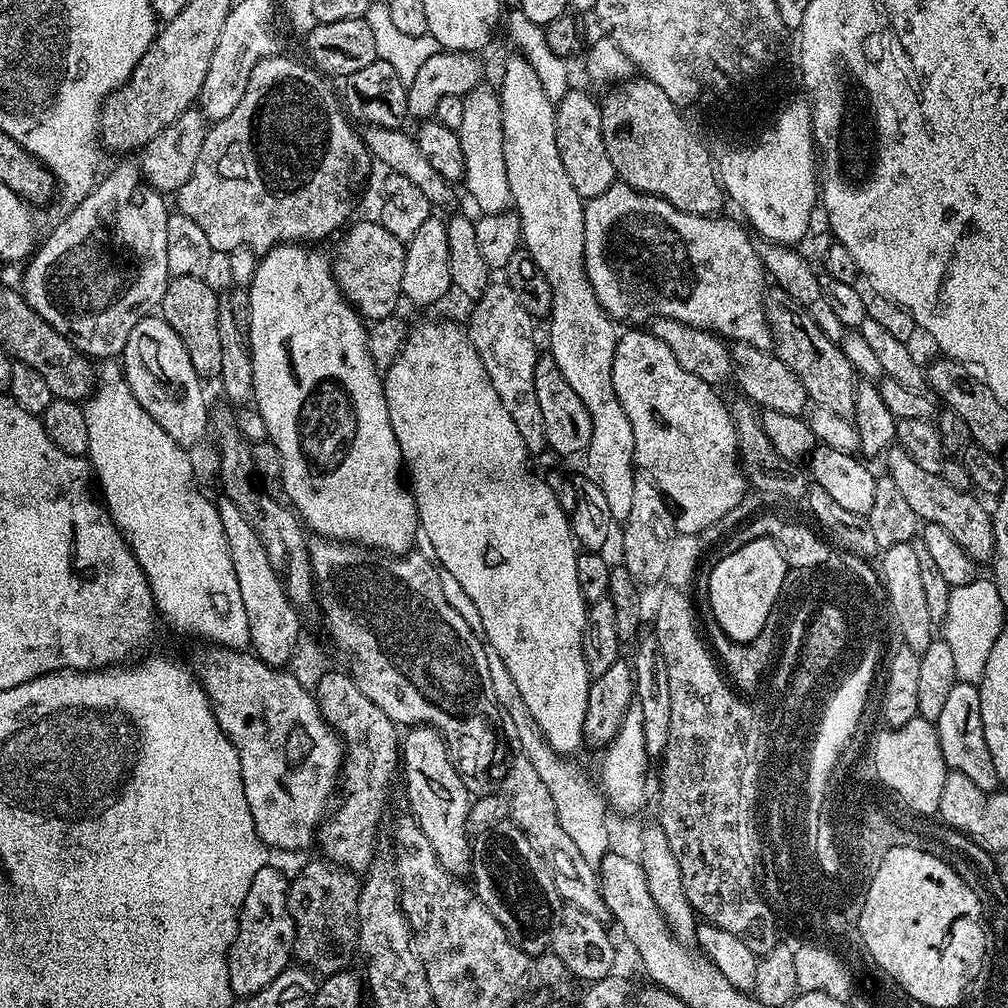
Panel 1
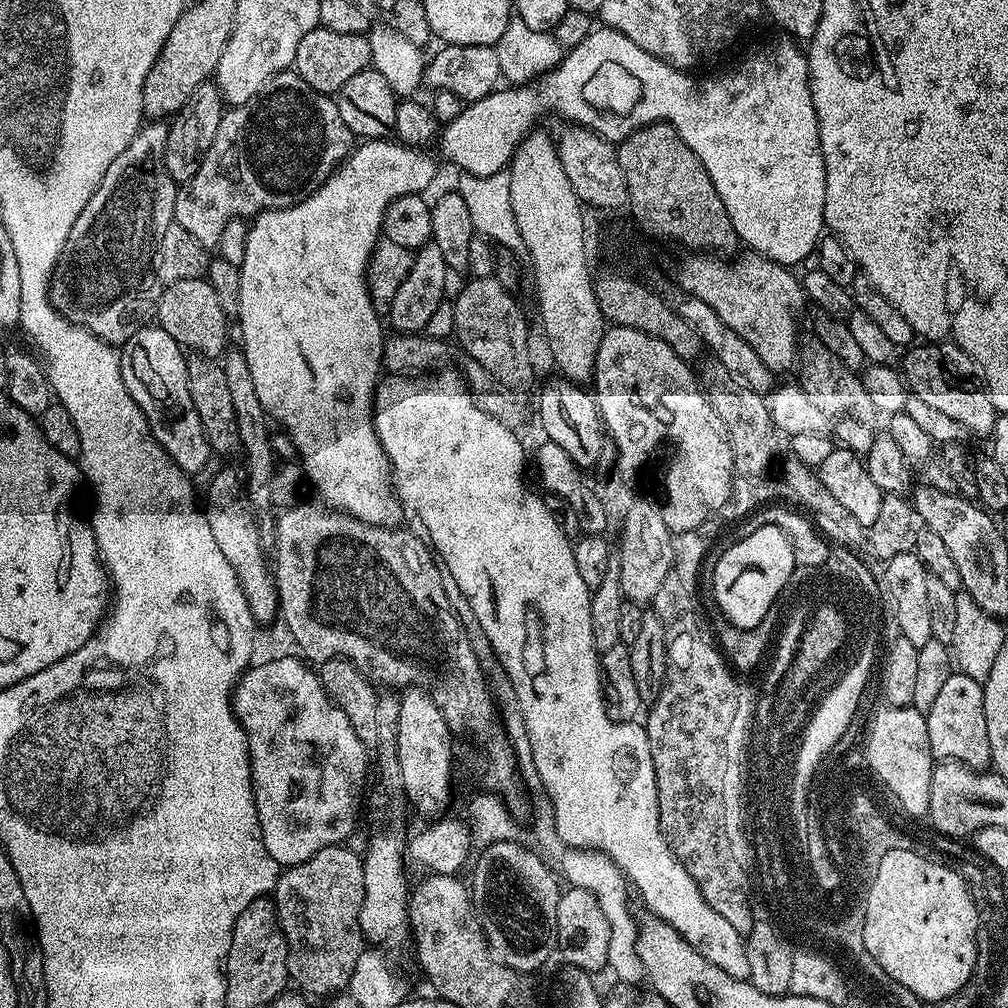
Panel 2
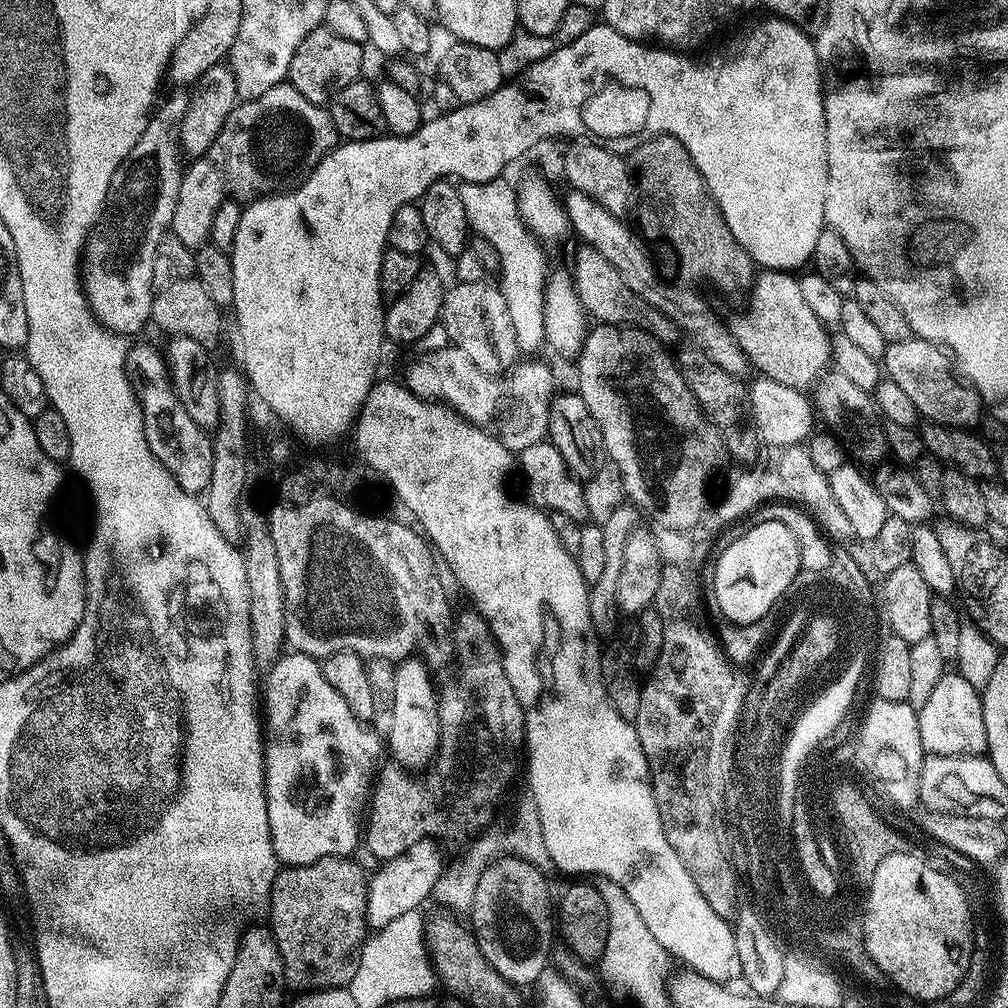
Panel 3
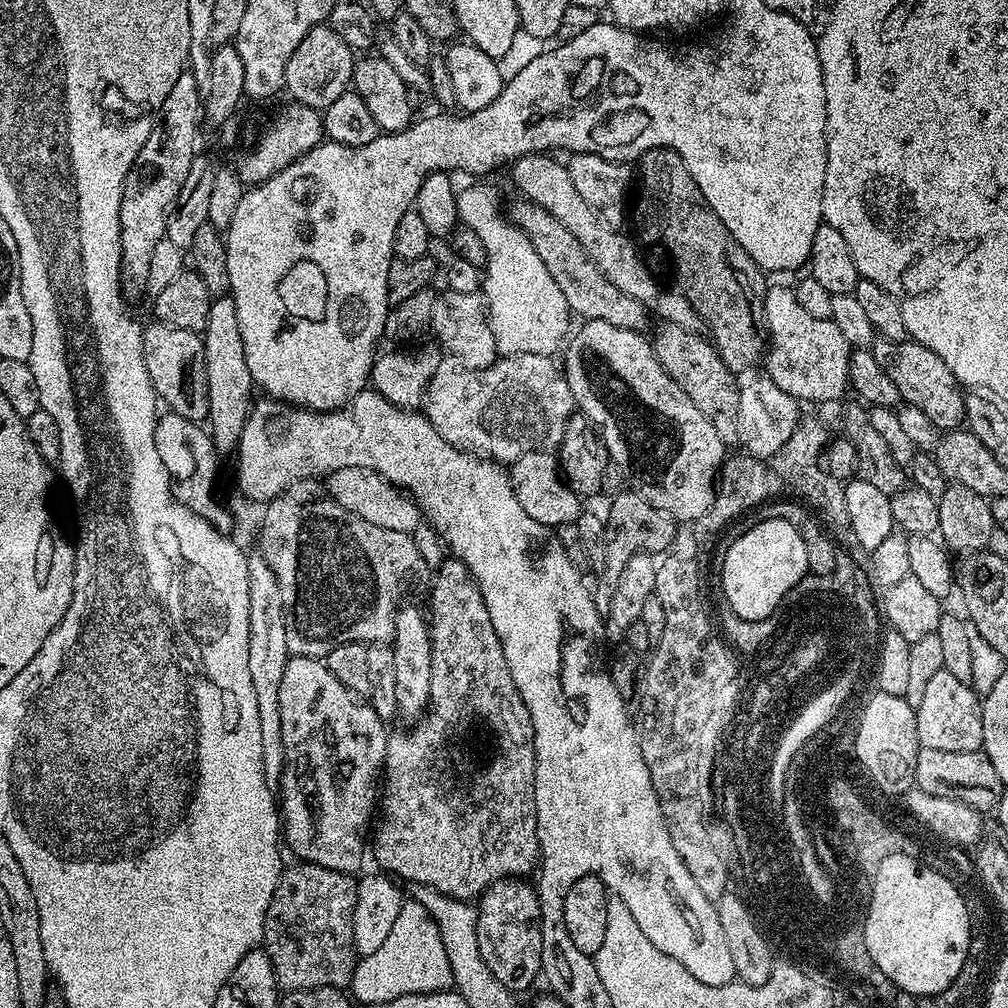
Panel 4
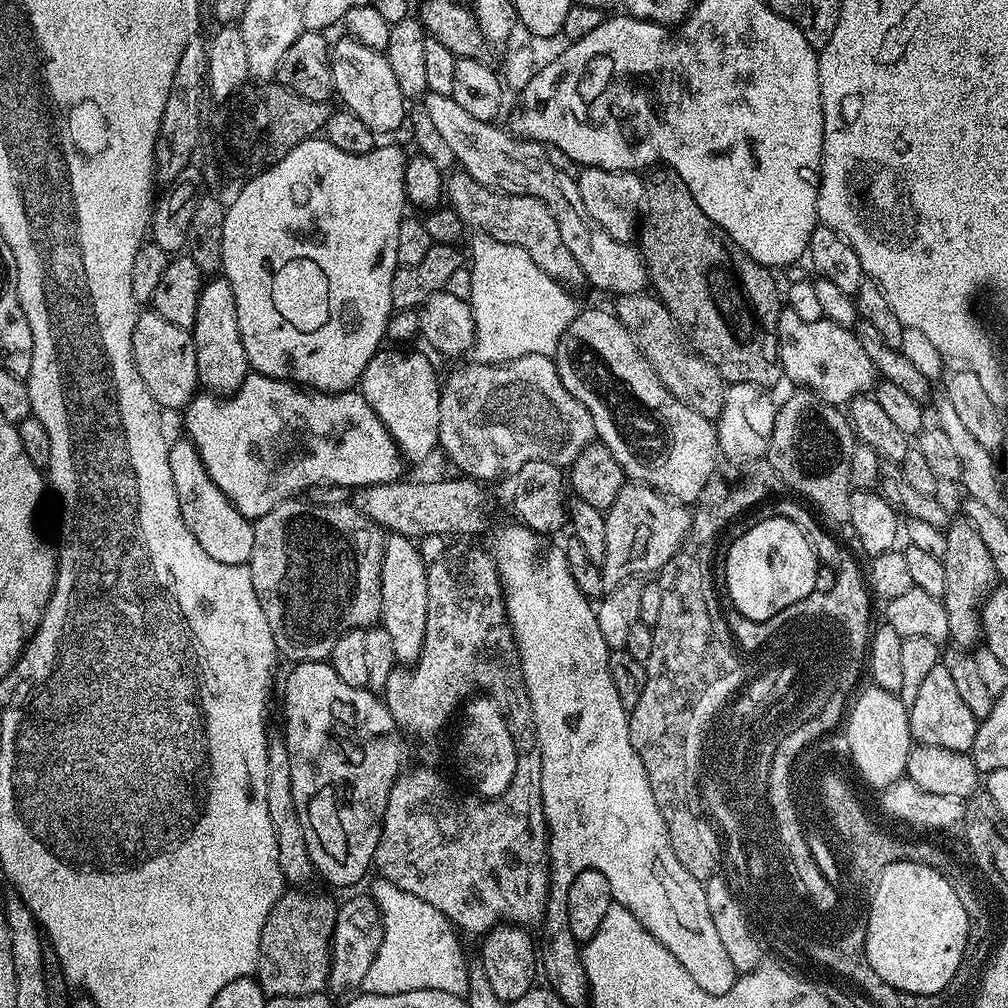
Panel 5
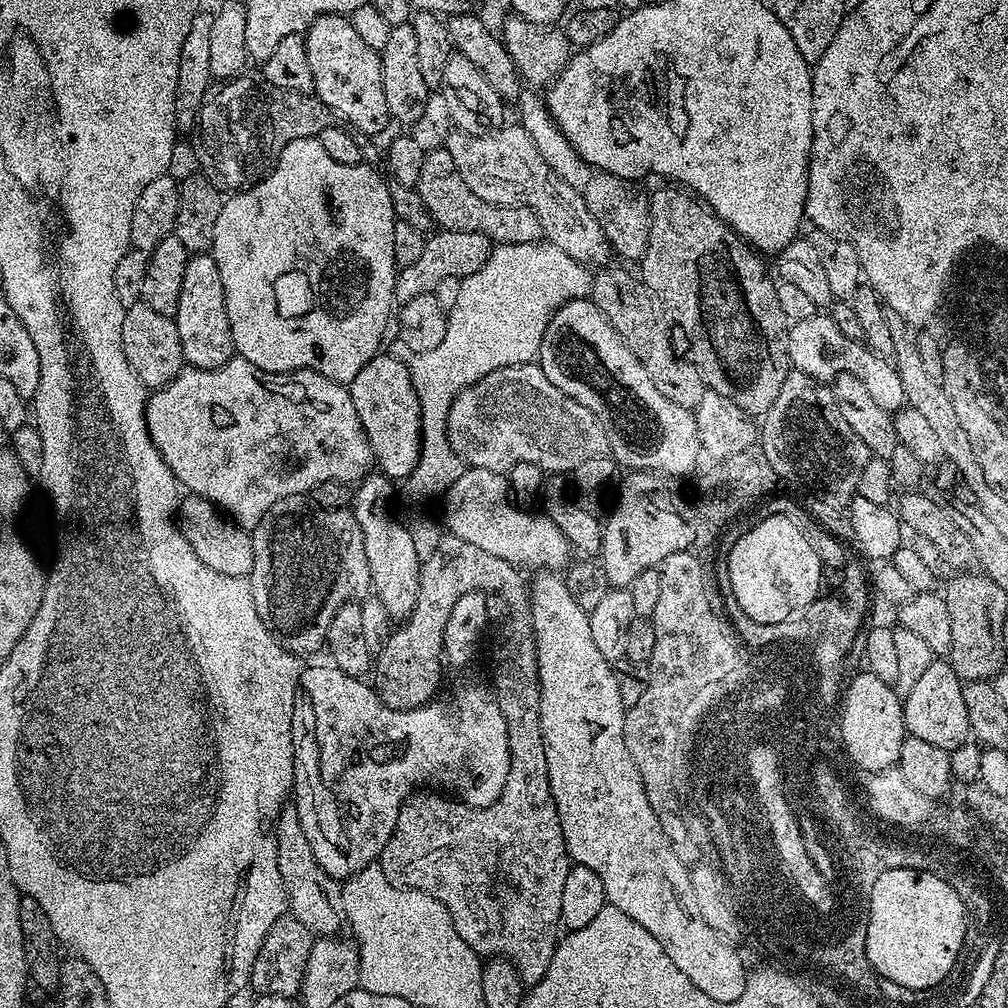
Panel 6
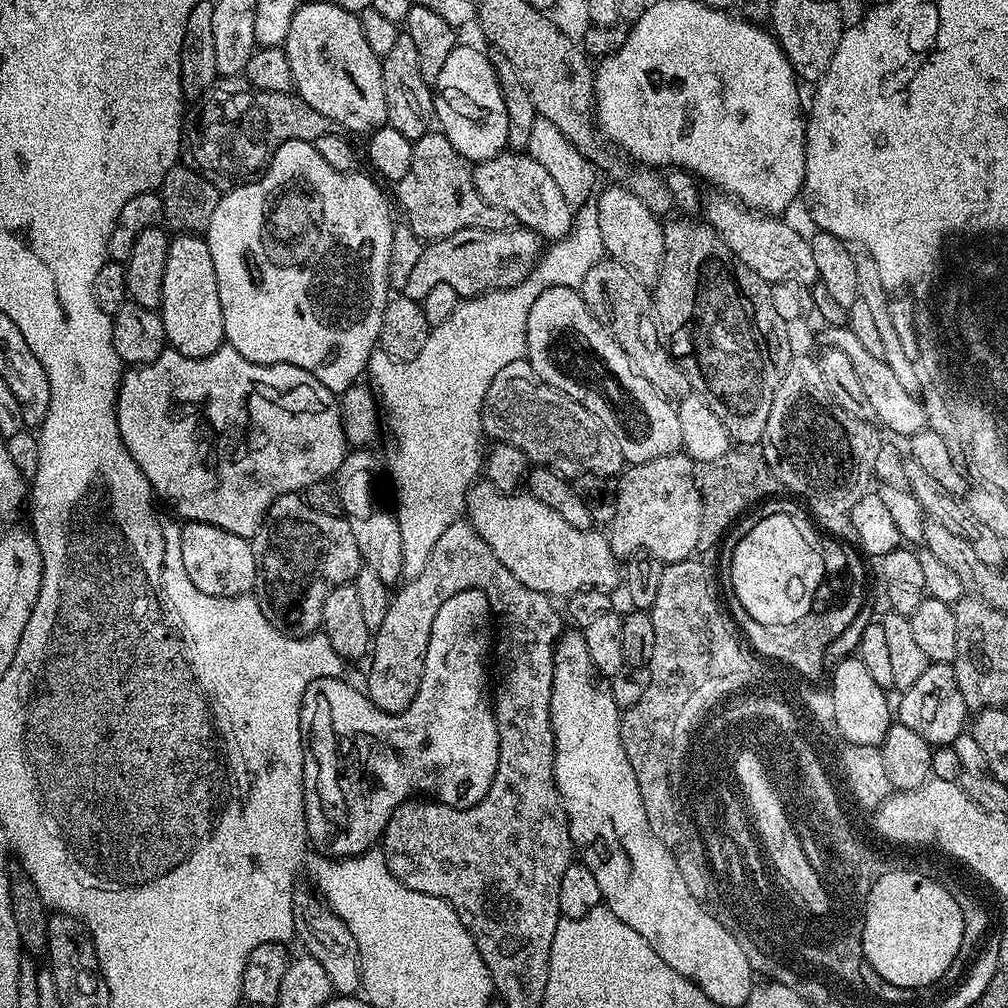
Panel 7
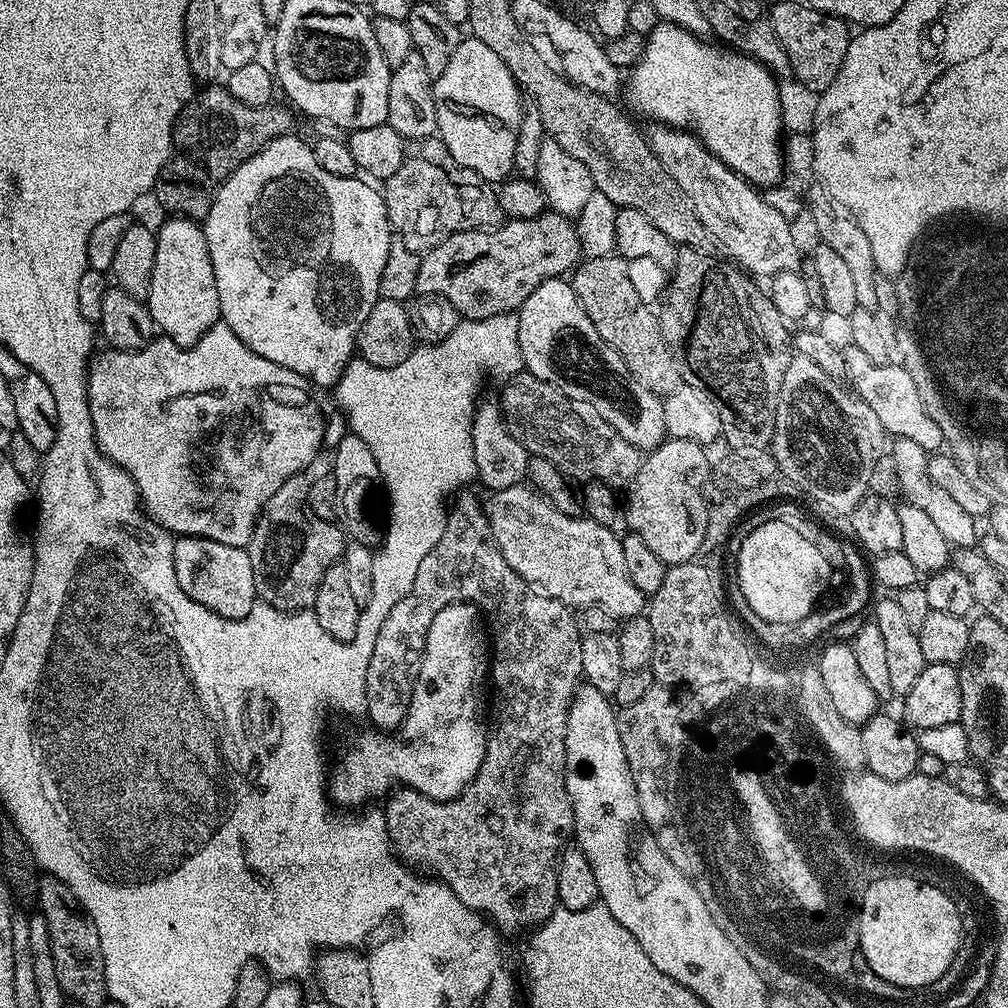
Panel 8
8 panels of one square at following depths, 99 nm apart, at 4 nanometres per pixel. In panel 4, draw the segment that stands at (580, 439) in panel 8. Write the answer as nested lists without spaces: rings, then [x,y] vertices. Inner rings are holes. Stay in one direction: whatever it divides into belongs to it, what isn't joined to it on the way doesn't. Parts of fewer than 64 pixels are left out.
[[[448,354],[438,362],[422,403],[423,415],[444,440],[456,448],[497,462],[511,462],[527,452],[559,449],[566,422],[573,414],[572,391],[561,365],[552,356],[518,354],[497,359],[489,368],[468,368],[462,358]]]

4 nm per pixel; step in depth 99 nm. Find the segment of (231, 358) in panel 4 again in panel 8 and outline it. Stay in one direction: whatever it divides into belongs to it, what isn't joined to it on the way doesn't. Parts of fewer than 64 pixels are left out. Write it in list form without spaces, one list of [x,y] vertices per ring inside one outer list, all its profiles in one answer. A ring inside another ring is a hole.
[[[172,216],[161,228],[157,227],[155,233],[154,272],[150,274],[150,290],[146,297],[150,318],[167,339],[173,340],[179,348],[189,348],[198,342],[198,338],[202,338],[202,334],[206,334],[206,330],[221,323],[214,262],[210,262],[210,250],[206,246],[203,227],[195,220]]]

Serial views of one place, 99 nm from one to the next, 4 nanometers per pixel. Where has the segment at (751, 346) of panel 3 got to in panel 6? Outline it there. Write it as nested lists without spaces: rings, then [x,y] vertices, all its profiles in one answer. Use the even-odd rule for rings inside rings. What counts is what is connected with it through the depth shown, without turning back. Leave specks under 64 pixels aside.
[[[817,314],[795,321],[788,330],[788,358],[795,371],[821,382],[831,382],[843,372],[854,374],[854,378],[862,378],[882,410],[895,414],[905,407],[902,378],[895,363],[876,355],[866,343],[846,338],[832,321],[831,315]]]

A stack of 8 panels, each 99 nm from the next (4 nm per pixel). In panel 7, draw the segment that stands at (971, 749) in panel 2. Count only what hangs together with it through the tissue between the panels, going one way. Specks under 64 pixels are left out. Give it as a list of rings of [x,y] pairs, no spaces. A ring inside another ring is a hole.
[[[929,663],[927,670],[919,676],[918,682],[914,682],[910,690],[899,693],[898,699],[899,723],[910,726],[910,730],[914,730],[914,734],[918,734],[918,738],[922,738],[927,744],[952,746],[958,737],[965,735],[970,713],[962,698],[962,690],[958,690],[958,678],[954,678],[951,663]]]

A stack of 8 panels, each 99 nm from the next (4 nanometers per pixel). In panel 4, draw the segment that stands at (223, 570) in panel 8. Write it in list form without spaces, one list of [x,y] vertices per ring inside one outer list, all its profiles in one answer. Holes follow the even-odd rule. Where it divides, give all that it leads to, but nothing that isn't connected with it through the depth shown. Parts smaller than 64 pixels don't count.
[[[168,410],[156,421],[154,430],[154,446],[158,450],[158,458],[166,465],[172,483],[172,493],[178,502],[186,505],[194,514],[198,514],[206,522],[210,522],[219,532],[231,533],[234,527],[232,513],[220,504],[208,504],[212,500],[212,487],[216,484],[216,459],[218,453],[212,445],[211,435],[204,432],[199,423],[182,418],[179,412]]]

